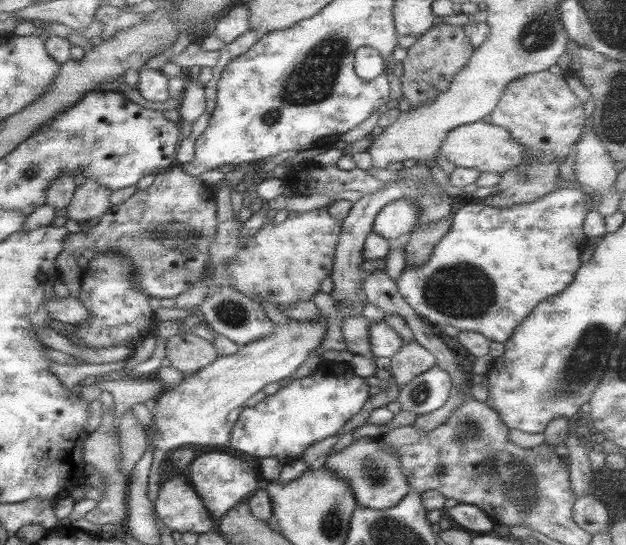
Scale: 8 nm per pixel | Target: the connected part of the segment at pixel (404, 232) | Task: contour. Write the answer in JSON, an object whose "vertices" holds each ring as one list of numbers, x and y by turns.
{"vertices":[[401,198,386,205,373,222,372,232,382,236,384,240,398,243,406,239,416,227,420,210,408,198]]}

